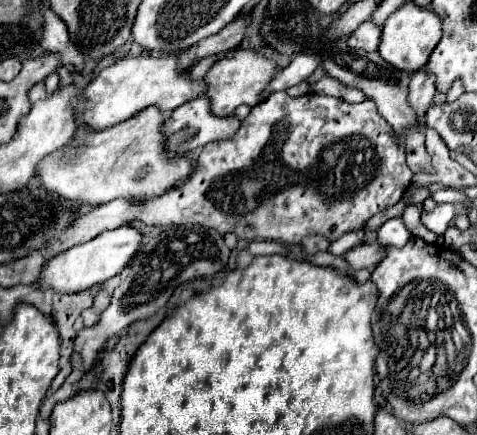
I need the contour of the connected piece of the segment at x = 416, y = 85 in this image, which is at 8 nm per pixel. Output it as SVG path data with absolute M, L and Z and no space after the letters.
M427 68L415 72L409 82L409 100L411 108L415 108L415 116L419 116L419 128L425 128L425 112L431 106L435 96L435 76L427 72Z

